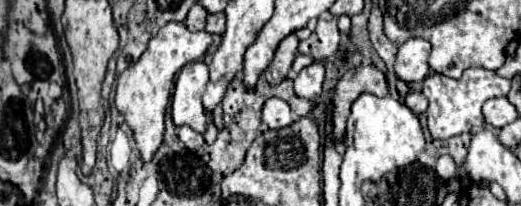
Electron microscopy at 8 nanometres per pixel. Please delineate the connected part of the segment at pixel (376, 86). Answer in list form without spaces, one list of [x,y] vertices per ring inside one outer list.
[[[361,65],[357,69],[345,71],[345,75],[337,81],[333,91],[333,137],[341,139],[345,135],[345,121],[349,117],[351,103],[361,93],[373,93],[377,97],[385,97],[389,93],[385,75],[375,65]]]

